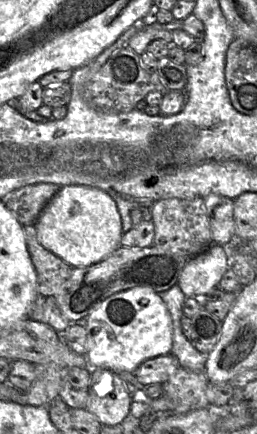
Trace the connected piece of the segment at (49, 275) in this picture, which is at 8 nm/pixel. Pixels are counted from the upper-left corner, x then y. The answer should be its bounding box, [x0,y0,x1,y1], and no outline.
[23,225,73,297]

